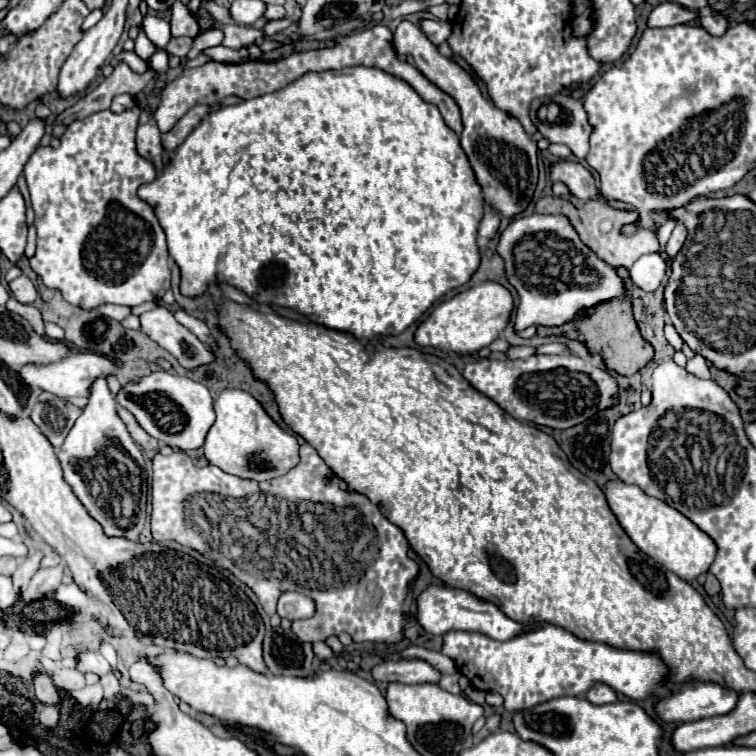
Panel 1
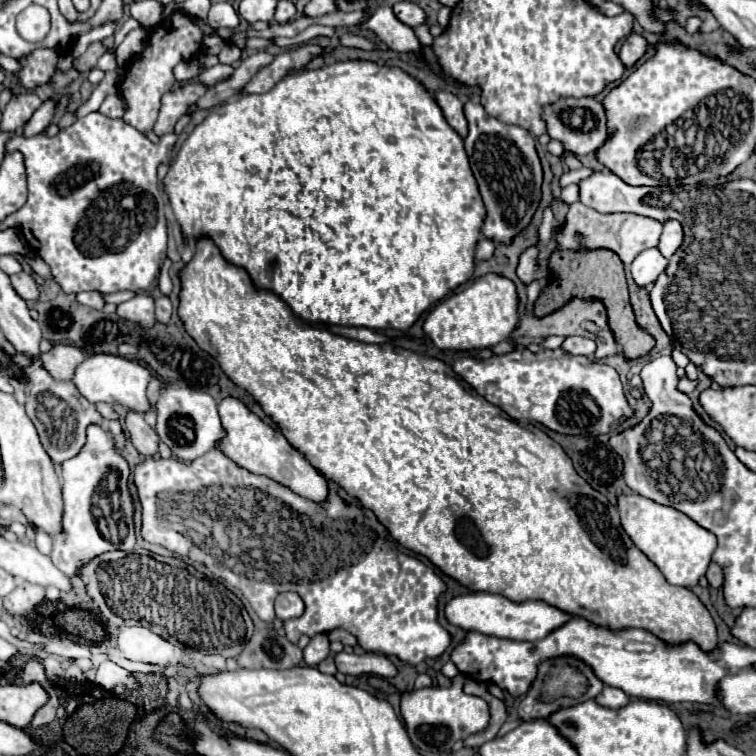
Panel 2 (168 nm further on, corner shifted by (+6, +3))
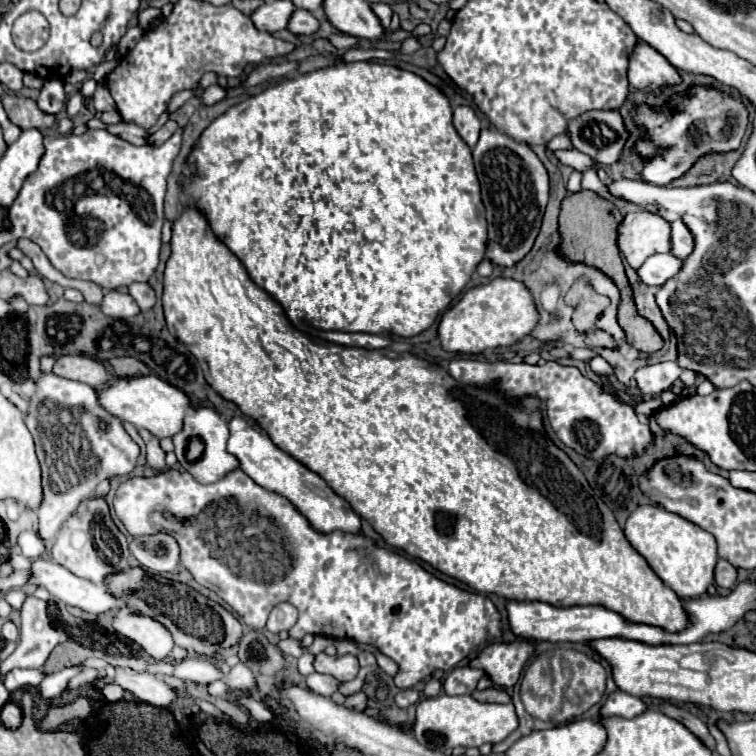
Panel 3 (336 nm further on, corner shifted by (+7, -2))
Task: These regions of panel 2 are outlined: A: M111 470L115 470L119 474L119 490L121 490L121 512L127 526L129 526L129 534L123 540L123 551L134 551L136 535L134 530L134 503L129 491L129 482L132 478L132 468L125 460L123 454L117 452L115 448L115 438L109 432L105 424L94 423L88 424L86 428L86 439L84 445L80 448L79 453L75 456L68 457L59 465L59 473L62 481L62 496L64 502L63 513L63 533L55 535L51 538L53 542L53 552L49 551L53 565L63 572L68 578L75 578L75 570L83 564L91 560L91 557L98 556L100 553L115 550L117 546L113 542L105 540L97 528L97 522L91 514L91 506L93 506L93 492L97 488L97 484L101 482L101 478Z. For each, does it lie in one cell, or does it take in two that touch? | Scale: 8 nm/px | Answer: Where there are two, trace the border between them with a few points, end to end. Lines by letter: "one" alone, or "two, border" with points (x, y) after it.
A: one

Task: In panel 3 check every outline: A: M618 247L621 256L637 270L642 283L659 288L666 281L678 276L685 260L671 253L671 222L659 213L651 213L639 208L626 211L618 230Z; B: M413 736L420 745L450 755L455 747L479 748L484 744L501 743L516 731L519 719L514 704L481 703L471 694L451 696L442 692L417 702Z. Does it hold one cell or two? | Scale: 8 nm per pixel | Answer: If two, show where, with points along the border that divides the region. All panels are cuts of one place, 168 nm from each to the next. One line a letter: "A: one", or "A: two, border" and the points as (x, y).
A: two, border (670, 252), (652, 254), (637, 270)
B: one

